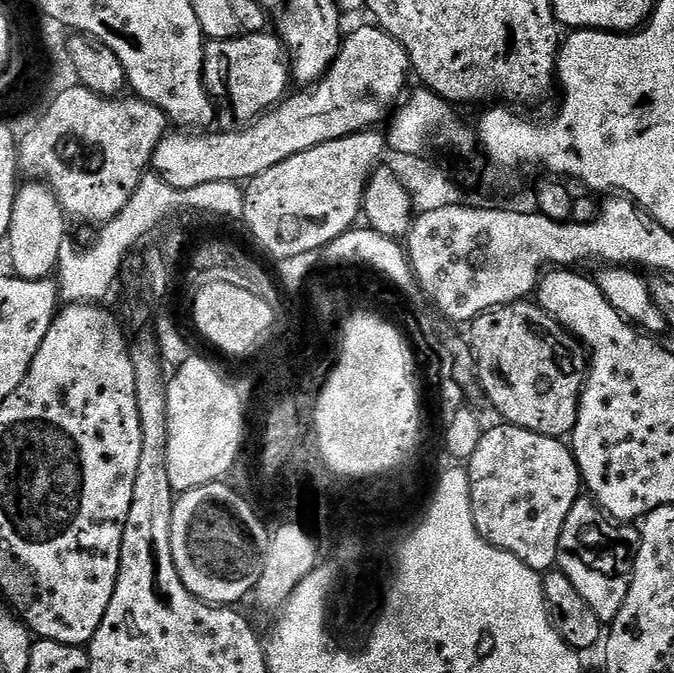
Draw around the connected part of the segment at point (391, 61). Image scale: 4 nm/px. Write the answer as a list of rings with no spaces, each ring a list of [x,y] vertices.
[[[371,26],[372,28],[360,28],[357,32],[352,32],[343,37],[340,45],[340,52],[336,56],[336,60],[331,67],[328,68],[328,73],[324,75],[323,80],[317,80],[315,85],[309,87],[307,90],[300,90],[300,93],[289,95],[287,99],[276,105],[271,112],[264,113],[259,120],[255,121],[251,126],[241,127],[240,132],[212,132],[213,130],[204,130],[199,134],[189,134],[187,131],[177,131],[177,136],[173,134],[165,135],[164,141],[156,148],[156,153],[152,155],[151,167],[154,169],[156,175],[160,176],[167,184],[175,188],[193,188],[194,186],[206,186],[206,182],[226,182],[227,180],[233,182],[247,182],[254,179],[258,174],[262,174],[266,170],[270,170],[270,166],[278,166],[278,162],[286,162],[286,158],[294,158],[294,154],[302,154],[306,150],[314,150],[314,146],[322,146],[326,142],[334,142],[341,140],[347,136],[352,136],[356,132],[366,132],[377,127],[376,123],[379,120],[387,121],[390,113],[405,99],[406,91],[404,87],[408,84],[408,76],[410,77],[410,65],[408,63],[408,52],[400,45],[399,42],[385,32],[379,26]]]

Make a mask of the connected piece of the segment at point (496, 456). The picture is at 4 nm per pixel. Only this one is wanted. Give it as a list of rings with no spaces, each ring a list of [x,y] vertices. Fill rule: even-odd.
[[[507,422],[497,423],[497,428],[492,428],[481,435],[478,446],[474,450],[474,454],[466,461],[468,477],[470,478],[470,502],[472,503],[472,513],[474,514],[474,522],[476,528],[480,532],[480,537],[487,542],[493,544],[496,548],[501,548],[504,552],[509,552],[517,556],[526,566],[530,566],[535,572],[544,574],[549,570],[557,567],[560,559],[560,535],[562,534],[562,526],[566,522],[566,518],[570,514],[572,507],[576,505],[577,500],[582,496],[582,481],[580,471],[576,465],[576,459],[572,457],[572,449],[563,439],[555,436],[543,436],[537,432],[531,432],[525,428],[515,428],[514,425]]]

